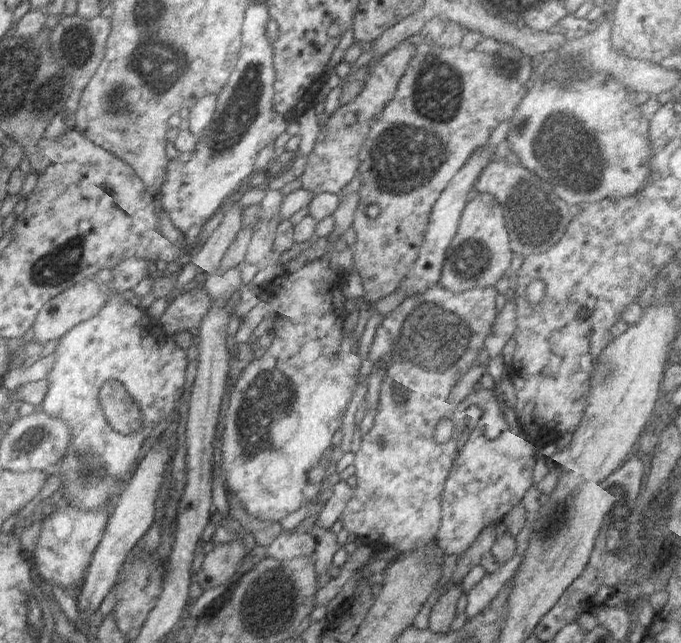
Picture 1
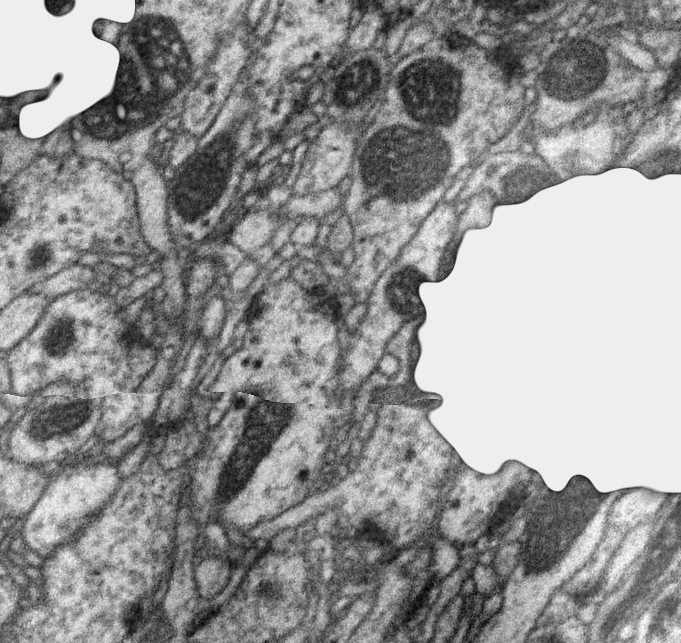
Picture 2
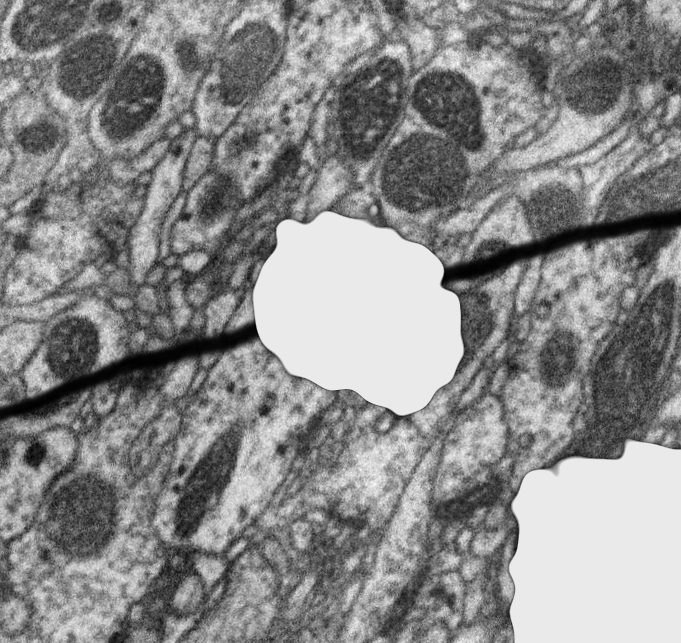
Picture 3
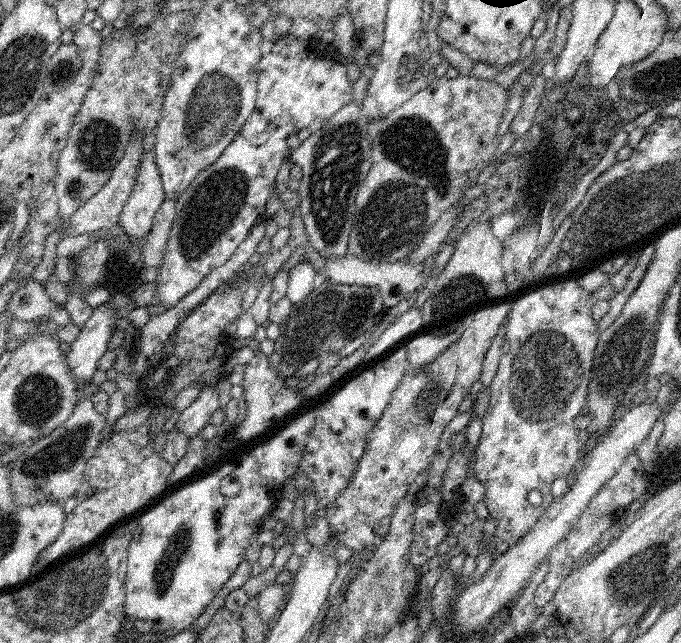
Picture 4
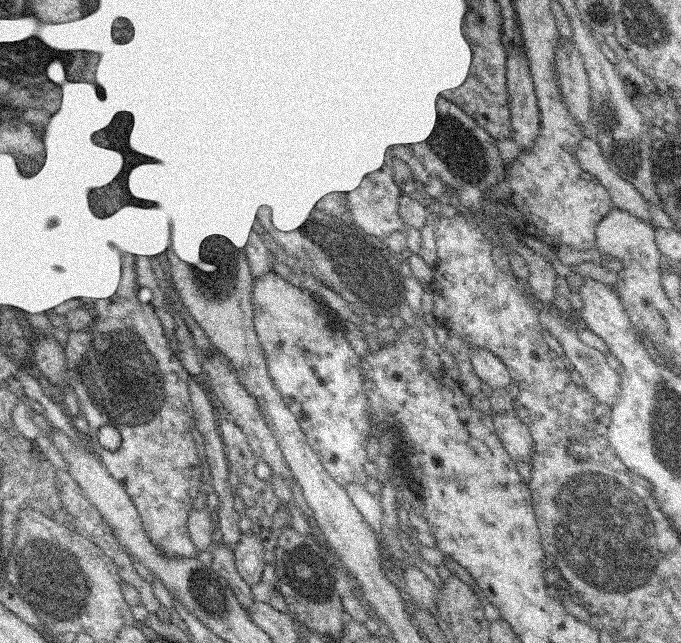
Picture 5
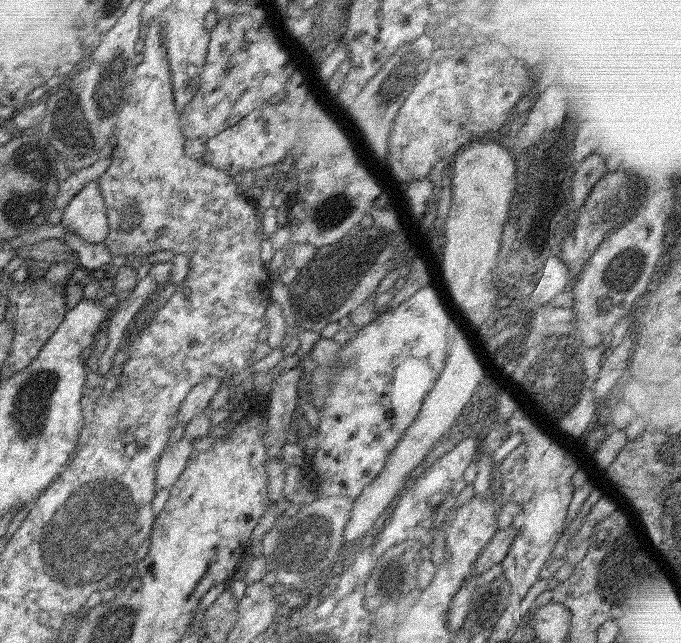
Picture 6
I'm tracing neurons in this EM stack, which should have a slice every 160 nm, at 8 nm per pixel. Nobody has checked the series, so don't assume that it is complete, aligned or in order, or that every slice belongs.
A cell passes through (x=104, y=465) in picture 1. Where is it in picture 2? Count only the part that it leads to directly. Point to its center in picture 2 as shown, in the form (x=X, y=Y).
(x=81, y=338)

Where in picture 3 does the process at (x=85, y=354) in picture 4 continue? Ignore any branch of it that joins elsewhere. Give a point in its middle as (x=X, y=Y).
(x=167, y=182)

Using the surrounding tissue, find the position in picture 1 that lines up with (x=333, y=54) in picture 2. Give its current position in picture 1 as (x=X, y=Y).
(x=336, y=46)

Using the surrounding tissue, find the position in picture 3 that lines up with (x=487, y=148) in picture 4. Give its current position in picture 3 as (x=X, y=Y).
(x=524, y=109)

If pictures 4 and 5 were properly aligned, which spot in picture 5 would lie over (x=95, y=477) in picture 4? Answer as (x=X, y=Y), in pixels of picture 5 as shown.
(x=579, y=410)

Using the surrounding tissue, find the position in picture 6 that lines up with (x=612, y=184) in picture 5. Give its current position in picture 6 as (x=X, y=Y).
(x=94, y=181)

